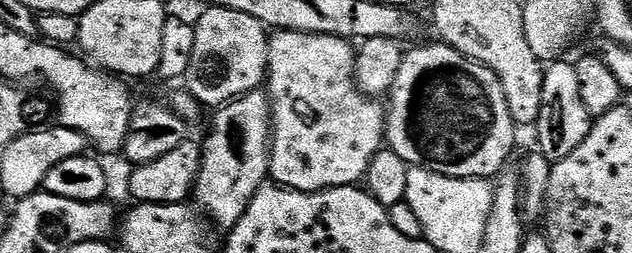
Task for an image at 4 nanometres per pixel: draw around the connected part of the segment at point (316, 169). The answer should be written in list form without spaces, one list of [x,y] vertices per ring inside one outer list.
[[[289,29],[276,31],[268,39],[268,72],[266,74],[266,92],[270,102],[272,115],[272,168],[270,177],[277,185],[286,189],[297,189],[303,193],[317,193],[319,189],[333,189],[343,185],[356,185],[363,182],[368,176],[368,168],[374,155],[380,152],[386,141],[386,109],[379,105],[377,98],[365,95],[356,83],[356,54],[352,49],[353,42],[342,37],[318,35],[317,33],[295,33]]]

